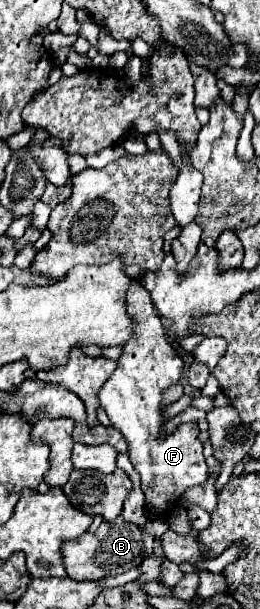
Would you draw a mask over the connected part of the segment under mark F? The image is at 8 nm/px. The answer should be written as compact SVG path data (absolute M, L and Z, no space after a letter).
M130 285L126 295L128 313L136 319L134 337L124 345L118 367L100 389L98 399L112 425L120 429L128 441L130 461L138 471L146 493L146 509L160 517L170 503L181 497L184 489L206 483L208 467L202 453L204 445L198 439L198 423L180 423L172 433L162 433L162 427L166 425L164 407L160 405L162 391L180 381L184 375L184 363L166 335L150 293L140 285Z

